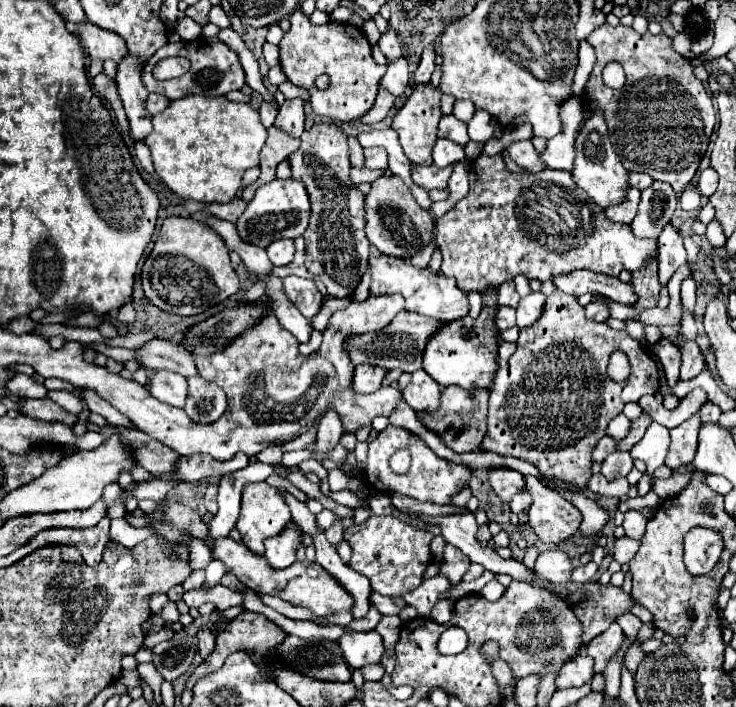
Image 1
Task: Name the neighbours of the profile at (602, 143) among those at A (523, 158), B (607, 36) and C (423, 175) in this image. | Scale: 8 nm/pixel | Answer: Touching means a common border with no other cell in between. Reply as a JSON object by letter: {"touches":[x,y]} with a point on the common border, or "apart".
{"A":"apart","B":{"touches":[607,135]},"C":"apart"}

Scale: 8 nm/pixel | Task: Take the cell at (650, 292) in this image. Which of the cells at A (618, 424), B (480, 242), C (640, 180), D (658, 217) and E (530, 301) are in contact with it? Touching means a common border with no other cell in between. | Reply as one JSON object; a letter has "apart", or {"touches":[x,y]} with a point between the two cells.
{"A":"apart","B":{"touches":[644,263]},"C":"apart","D":"apart","E":"apart"}

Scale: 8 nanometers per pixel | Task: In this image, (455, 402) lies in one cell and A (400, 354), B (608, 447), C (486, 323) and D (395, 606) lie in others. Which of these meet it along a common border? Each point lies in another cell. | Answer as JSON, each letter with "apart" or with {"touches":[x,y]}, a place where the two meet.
{"A":"apart","B":"apart","C":{"touches":[464,388]},"D":"apart"}

